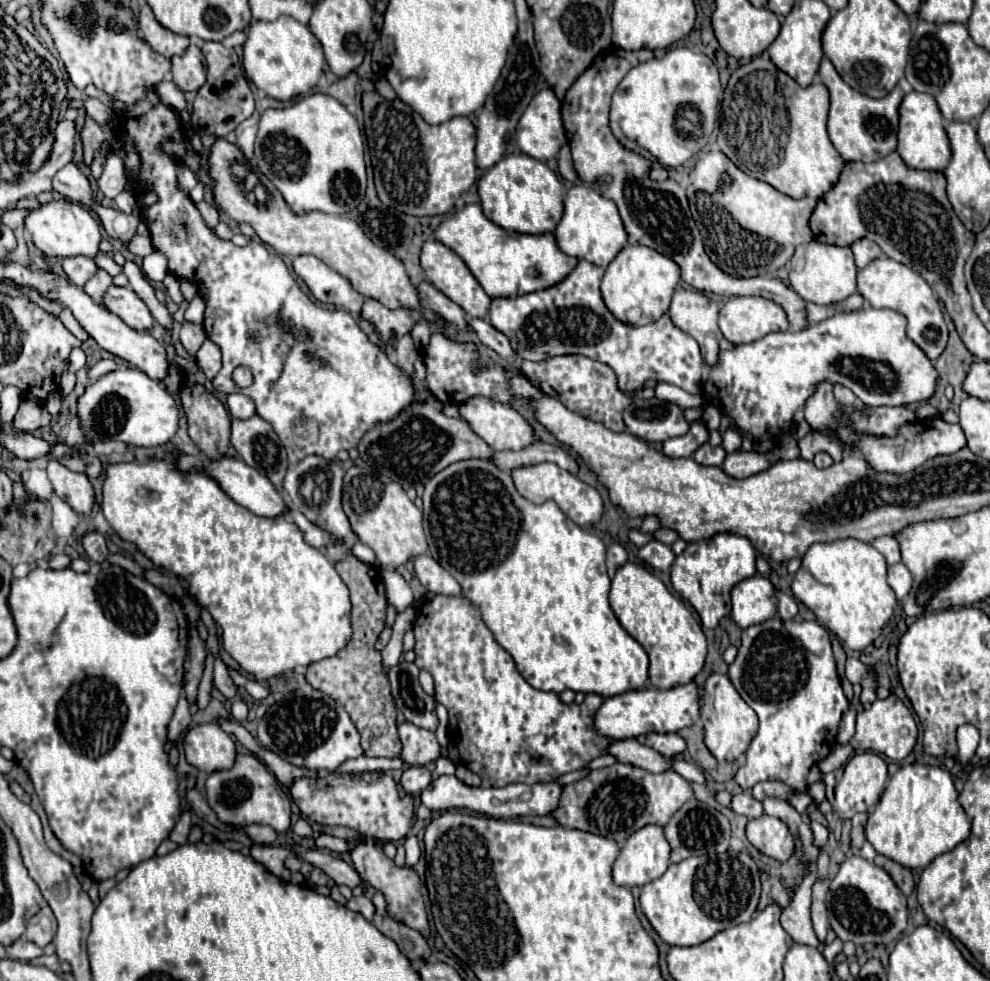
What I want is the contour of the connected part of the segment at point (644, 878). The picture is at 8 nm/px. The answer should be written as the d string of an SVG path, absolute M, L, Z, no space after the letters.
M647 824L627 838L613 864L613 880L625 888L645 886L667 870L669 854L671 846L665 840L663 828Z

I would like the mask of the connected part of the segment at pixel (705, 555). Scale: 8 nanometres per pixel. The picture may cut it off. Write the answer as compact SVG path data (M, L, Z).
M715 534L707 540L687 544L671 566L671 584L697 610L705 628L717 628L721 618L731 614L731 588L755 572L755 548L745 536Z

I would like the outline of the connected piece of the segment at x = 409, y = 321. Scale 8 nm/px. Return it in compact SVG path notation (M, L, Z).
M367 298L363 304L363 316L375 324L377 332L381 334L383 342L395 344L401 336L409 334L413 328L413 314L409 308L389 310L375 298Z

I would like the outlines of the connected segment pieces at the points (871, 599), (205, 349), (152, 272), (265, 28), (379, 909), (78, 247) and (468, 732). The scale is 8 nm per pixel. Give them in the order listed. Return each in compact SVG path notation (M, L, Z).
M843 538L835 542L817 542L803 556L801 568L797 570L791 584L795 600L805 604L821 626L831 630L845 648L849 650L865 650L881 632L887 620L893 616L897 606L895 592L887 584L887 562L881 552L877 552L871 544L865 544L855 538Z
M205 340L195 354L195 360L201 366L201 370L205 372L205 376L211 380L221 370L221 348L217 344L213 344L211 340Z
M153 252L143 258L143 272L153 282L163 282L163 278L169 272L169 260L161 252Z
M281 16L273 22L255 22L249 28L249 38L243 46L243 68L247 78L275 100L289 100L297 94L307 94L323 74L323 48L313 32L291 16Z
M376 893L372 901L375 905L375 918L373 918L373 924L387 936L391 938L393 942L397 942L397 946L401 948L401 952L411 960L411 962L417 962L421 958L429 958L431 956L431 950L429 950L429 944L427 940L413 928L405 926L403 922L391 918L386 911L386 901L381 893Z
M57 200L57 202L41 204L37 210L31 210L31 214L25 218L25 228L31 232L35 246L45 256L53 256L53 258L87 256L87 258L95 258L99 254L99 242L101 242L99 224L77 202Z
M435 596L431 602L421 604L413 622L413 632L415 664L433 676L435 698L449 712L449 738L459 748L461 762L481 778L483 788L513 782L549 782L587 766L593 758L607 752L611 738L597 734L593 726L593 716L605 698L599 694L587 694L581 706L575 702L567 704L565 722L565 704L559 700L559 694L535 690L525 682L515 668L513 656L495 642L479 610L465 596Z

